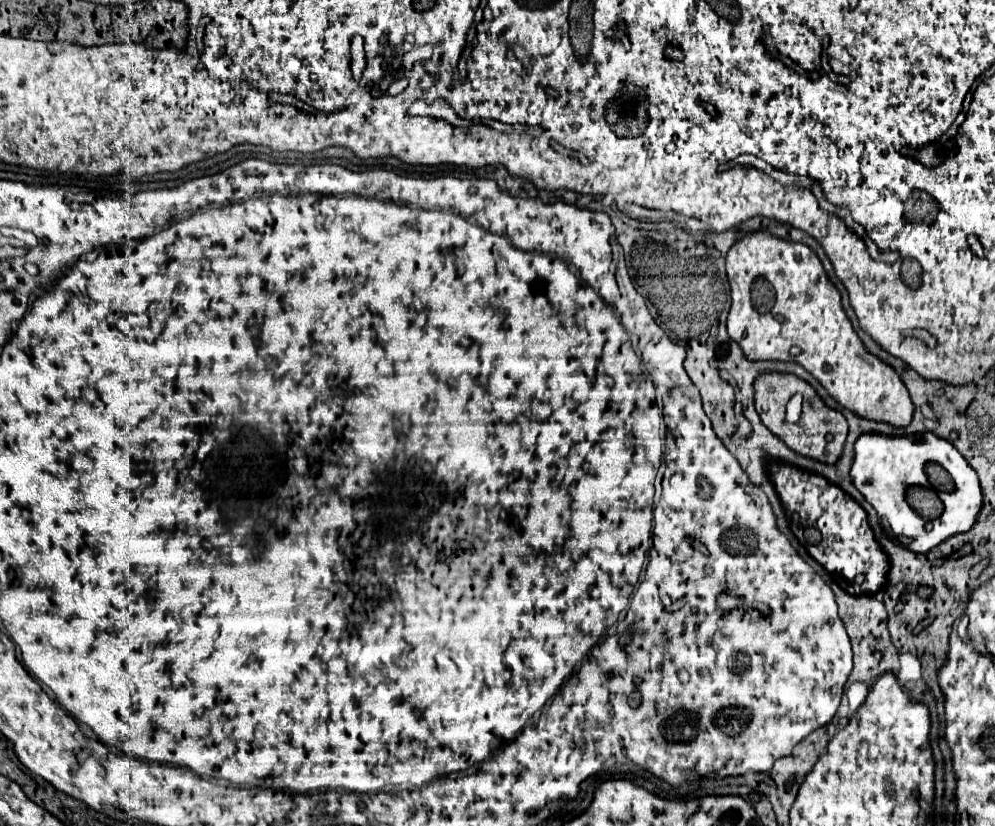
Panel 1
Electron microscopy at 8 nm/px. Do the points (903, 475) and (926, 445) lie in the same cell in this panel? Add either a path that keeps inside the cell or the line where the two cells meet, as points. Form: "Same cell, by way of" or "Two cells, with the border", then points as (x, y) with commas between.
Same cell, by way of (913, 458)

